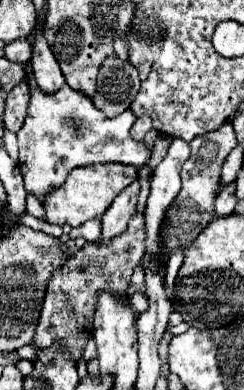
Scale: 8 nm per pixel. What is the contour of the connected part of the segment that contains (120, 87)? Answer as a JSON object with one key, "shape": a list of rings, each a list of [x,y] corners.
{"shape":[[[108,56],[98,72],[98,84],[92,102],[108,118],[114,118],[130,108],[134,96],[138,94],[138,88],[138,70],[128,60]]]}

